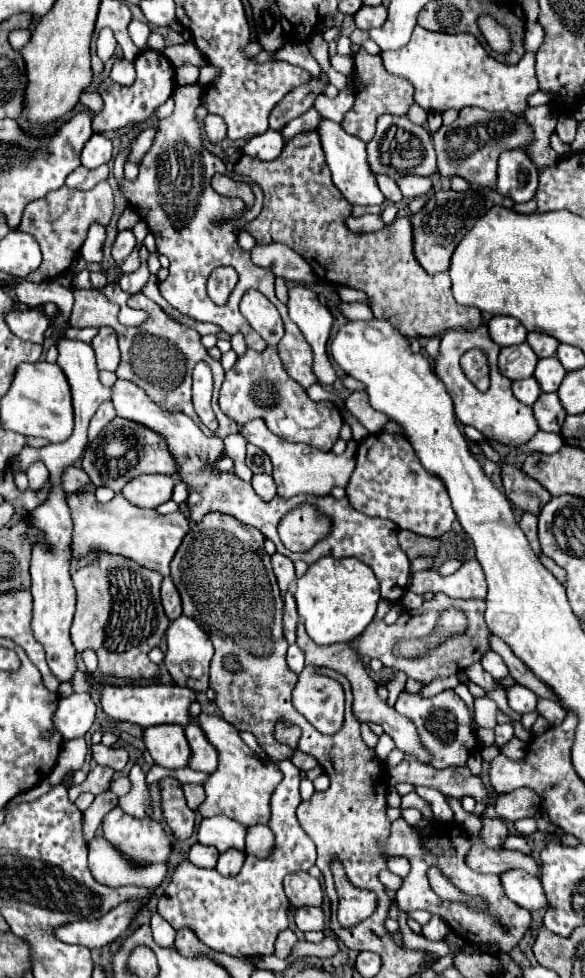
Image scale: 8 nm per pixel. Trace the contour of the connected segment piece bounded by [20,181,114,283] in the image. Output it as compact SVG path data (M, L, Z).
M104 181L98 183L90 191L60 187L56 191L50 191L46 197L26 205L20 229L26 233L32 233L40 241L42 263L36 271L30 273L25 279L29 282L41 283L68 271L72 261L78 257L78 251L86 239L90 225L100 223L106 227L110 223L112 211L114 211L114 195L110 191L110 185Z

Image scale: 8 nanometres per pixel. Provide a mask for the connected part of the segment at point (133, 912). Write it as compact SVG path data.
M126 901L108 911L100 919L76 921L56 929L56 937L60 937L66 943L84 945L88 949L104 947L112 943L116 937L120 937L122 931L128 929L128 925L132 923L132 919L138 915L140 909L142 909L140 901Z

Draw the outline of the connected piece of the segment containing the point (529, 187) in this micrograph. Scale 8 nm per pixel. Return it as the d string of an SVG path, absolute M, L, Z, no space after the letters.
M504 151L498 159L498 193L516 203L530 201L538 187L538 171L524 151Z

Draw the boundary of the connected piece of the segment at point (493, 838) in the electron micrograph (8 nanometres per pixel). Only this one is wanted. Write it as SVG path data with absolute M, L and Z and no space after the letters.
M498 817L484 819L484 829L480 834L480 841L484 846L494 849L502 848L506 835L508 835L508 829Z

